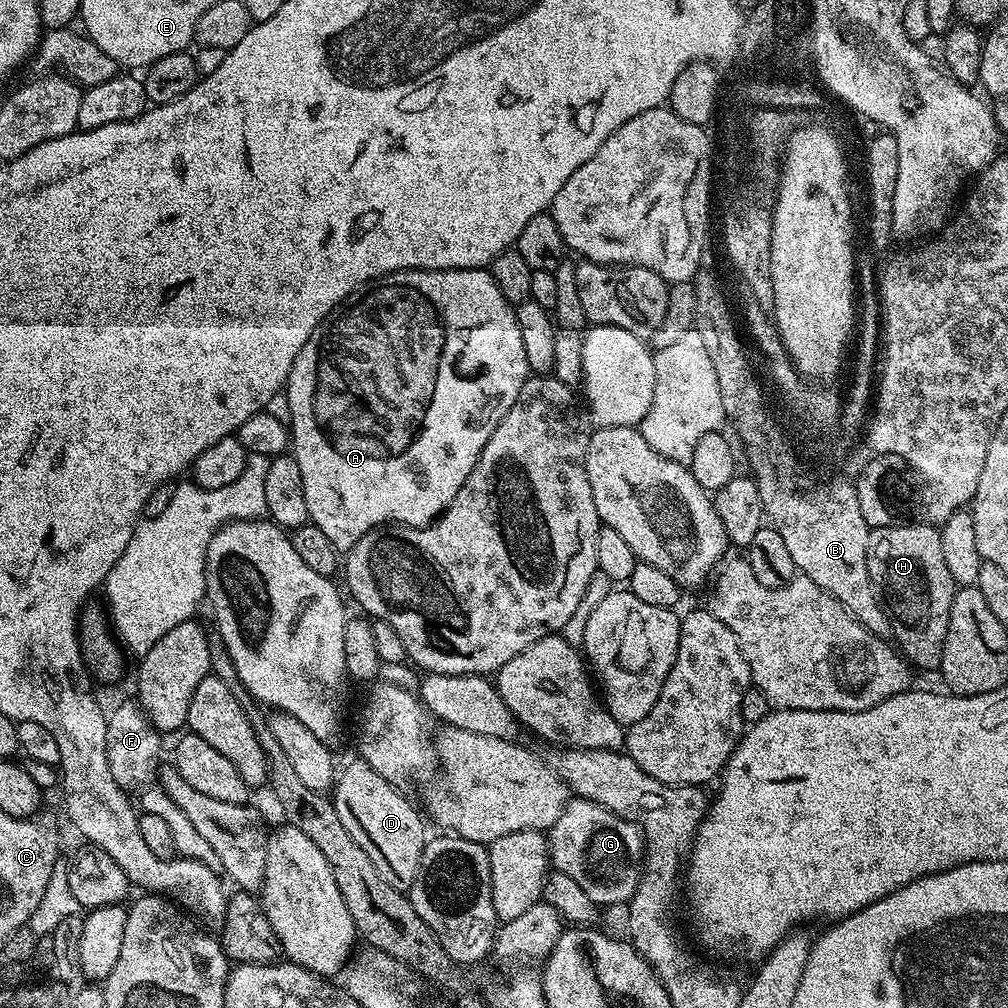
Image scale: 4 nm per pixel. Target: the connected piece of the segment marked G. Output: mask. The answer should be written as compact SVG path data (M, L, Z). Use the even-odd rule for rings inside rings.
M572 798L546 835L550 864L555 871L570 874L597 906L627 905L644 863L644 838L636 825L594 802Z

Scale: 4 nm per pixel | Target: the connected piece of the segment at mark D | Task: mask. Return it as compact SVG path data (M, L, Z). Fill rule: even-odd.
M353 758L335 777L330 799L337 808L339 821L346 826L347 833L362 846L362 851L374 862L378 874L401 890L412 887L422 862L422 850L426 843L424 836L425 817L416 813L416 808L378 770L374 770L359 758Z

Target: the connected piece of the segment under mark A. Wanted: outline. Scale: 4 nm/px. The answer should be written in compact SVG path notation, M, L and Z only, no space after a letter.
M411 268L405 272L389 272L388 275L379 277L371 286L365 286L353 292L347 300L333 308L331 314L322 321L319 328L314 330L314 334L310 334L310 342L306 342L306 346L302 346L298 358L294 358L294 366L290 370L286 385L289 416L287 416L287 419L290 421L291 433L290 455L298 462L298 470L302 470L302 490L306 494L306 510L308 511L309 521L314 526L318 526L318 530L322 530L322 534L326 534L326 538L330 538L330 542L337 550L347 550L353 548L371 528L381 526L424 528L432 521L438 520L440 515L452 505L458 490L462 490L462 486L466 482L470 470L474 470L486 442L490 442L498 422L502 422L502 418L506 418L506 410L510 410L510 406L514 406L514 402L518 398L518 390L522 390L522 386L529 375L526 349L522 346L522 330L518 330L518 322L516 321L516 309L509 304L508 299L502 294L502 290L498 290L498 282L494 282L488 268L467 268L466 270L414 270Z

